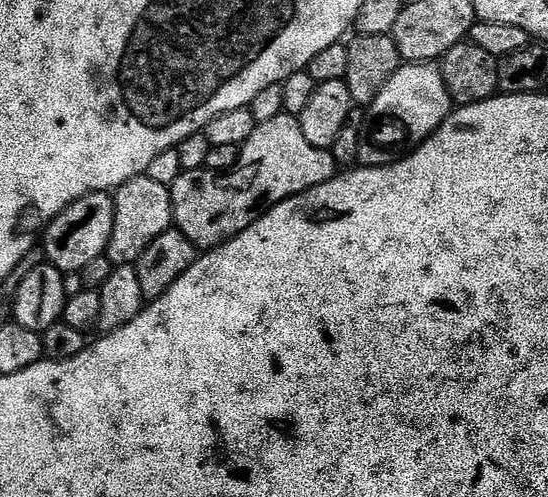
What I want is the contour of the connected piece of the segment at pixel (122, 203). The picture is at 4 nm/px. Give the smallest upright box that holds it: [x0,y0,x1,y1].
[105,175,173,267]

